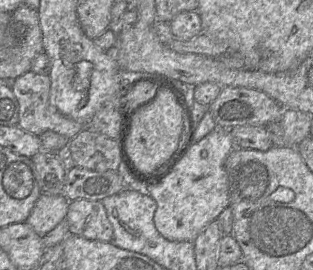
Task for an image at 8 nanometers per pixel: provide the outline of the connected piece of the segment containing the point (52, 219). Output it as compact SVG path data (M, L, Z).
M41 194L26 223L44 237L66 217L69 202L64 195Z

